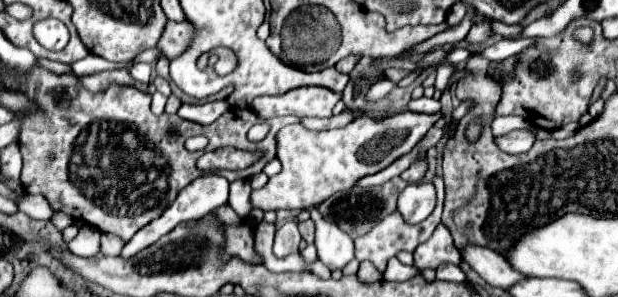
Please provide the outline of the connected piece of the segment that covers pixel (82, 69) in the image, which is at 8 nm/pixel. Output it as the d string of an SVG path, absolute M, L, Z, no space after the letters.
M89 53L85 58L73 63L72 71L80 76L91 75L106 70L126 68L127 63L112 63L93 53Z

